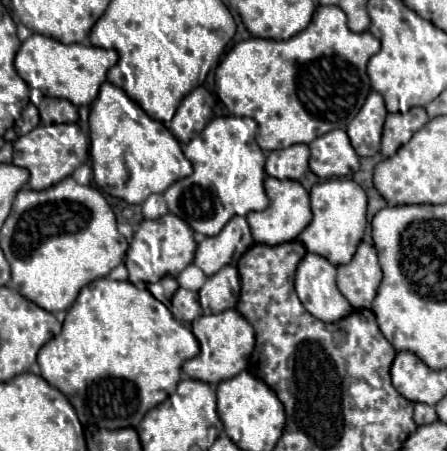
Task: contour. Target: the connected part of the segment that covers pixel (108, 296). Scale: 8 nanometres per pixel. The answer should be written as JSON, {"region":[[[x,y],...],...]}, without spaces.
{"region":[[[99,278],[89,282],[67,310],[63,330],[49,340],[37,354],[43,378],[61,390],[73,404],[81,424],[95,424],[99,428],[137,428],[147,410],[161,404],[181,380],[181,366],[185,360],[199,354],[199,342],[189,328],[173,318],[149,290],[141,290],[131,282],[115,282]]]}

